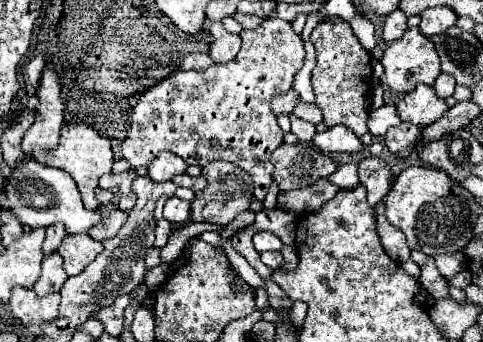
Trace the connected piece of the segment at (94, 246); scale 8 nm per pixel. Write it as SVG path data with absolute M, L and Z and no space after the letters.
M87 233L67 235L57 249L57 253L65 261L63 267L67 275L81 273L81 269L85 269L101 251L103 251L103 243L91 239Z

